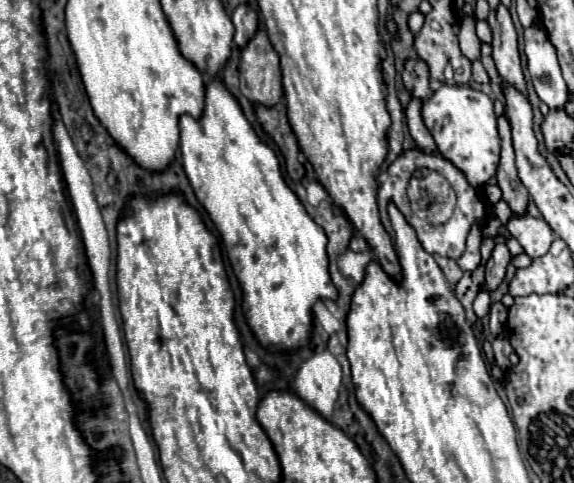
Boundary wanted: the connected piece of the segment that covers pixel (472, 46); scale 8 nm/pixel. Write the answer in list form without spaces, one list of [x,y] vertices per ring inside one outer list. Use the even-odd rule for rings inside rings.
[[[463,17],[461,19],[461,33],[459,33],[459,47],[463,51],[463,55],[471,61],[475,61],[481,53],[479,53],[479,39],[475,35],[475,19],[473,17]]]

